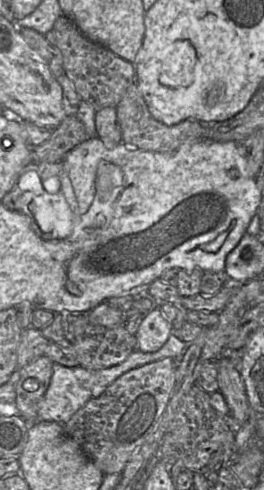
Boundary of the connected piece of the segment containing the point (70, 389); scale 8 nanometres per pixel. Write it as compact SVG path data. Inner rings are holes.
M171 333L166 343L158 351L142 352L135 349L125 360L107 368L87 369L81 366L65 367L54 363L49 386L43 398L38 403L37 419L39 421L54 421L59 424L66 423L90 399L101 395L105 389L122 374L143 364L159 359L167 357L176 359L181 354L184 354L186 344L190 343L185 343Z

